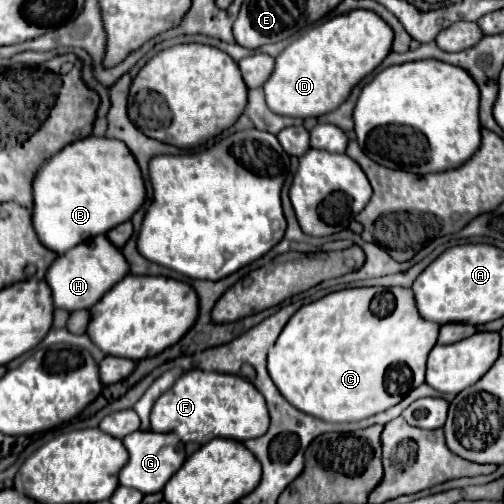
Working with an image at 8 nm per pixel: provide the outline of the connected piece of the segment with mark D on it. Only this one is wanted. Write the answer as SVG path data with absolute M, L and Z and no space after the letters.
M352 10L348 14L340 14L316 24L306 34L296 38L290 46L286 46L282 54L276 58L274 70L264 84L268 108L274 114L294 116L294 118L310 118L310 116L318 118L322 114L336 110L348 98L350 90L388 56L392 38L394 38L392 28L372 10Z

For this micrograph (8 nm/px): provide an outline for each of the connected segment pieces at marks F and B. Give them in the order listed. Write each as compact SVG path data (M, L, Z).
M198 368L184 372L180 380L154 402L150 414L154 432L174 432L182 442L198 444L206 444L212 438L232 438L238 442L258 438L268 430L268 422L264 396L250 380Z
M88 136L48 158L32 184L32 224L40 242L62 254L112 226L130 220L146 198L140 168L124 142Z

